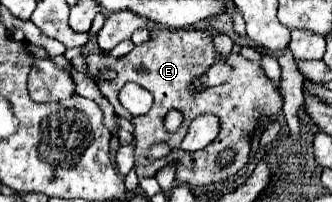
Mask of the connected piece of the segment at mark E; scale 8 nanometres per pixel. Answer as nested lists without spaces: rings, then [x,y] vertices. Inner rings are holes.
[[[154,28],[152,30],[152,40],[134,46],[134,50],[122,58],[112,58],[112,56],[102,56],[98,54],[98,48],[94,48],[92,52],[86,54],[86,62],[88,68],[92,72],[92,76],[96,76],[100,70],[110,68],[116,72],[114,80],[100,80],[98,88],[102,90],[102,94],[110,100],[110,104],[114,106],[114,112],[122,118],[130,118],[130,112],[120,104],[118,100],[118,92],[126,82],[136,82],[142,88],[146,88],[152,96],[154,96],[154,104],[150,108],[150,112],[136,116],[132,122],[136,124],[134,130],[134,140],[136,140],[136,174],[138,178],[146,178],[146,176],[154,176],[162,166],[170,164],[172,160],[178,160],[178,172],[176,172],[176,180],[180,184],[188,184],[188,186],[206,186],[212,182],[220,182],[226,178],[232,178],[238,170],[242,170],[242,166],[248,162],[248,152],[250,152],[250,138],[248,134],[256,128],[258,118],[266,116],[266,118],[274,118],[278,114],[278,110],[282,108],[282,96],[276,92],[272,80],[250,60],[246,60],[242,54],[230,54],[230,64],[234,68],[232,78],[228,78],[224,84],[214,86],[214,88],[204,88],[200,92],[192,90],[192,82],[196,78],[200,78],[200,74],[206,74],[206,70],[216,62],[216,50],[212,44],[212,36],[190,28],[190,30],[160,30]],[[168,110],[180,110],[184,114],[184,122],[180,126],[180,130],[176,134],[168,134],[164,130],[164,116],[168,114]],[[202,114],[218,114],[220,118],[220,132],[214,138],[214,142],[210,142],[206,148],[196,150],[196,152],[184,152],[180,148],[184,136],[188,134],[188,126],[194,118],[202,116]],[[154,144],[168,144],[172,148],[172,152],[168,156],[162,158],[162,162],[154,162],[148,158],[148,152]],[[224,150],[234,150],[236,156],[232,160],[232,164],[222,166],[218,162],[218,154]]]

